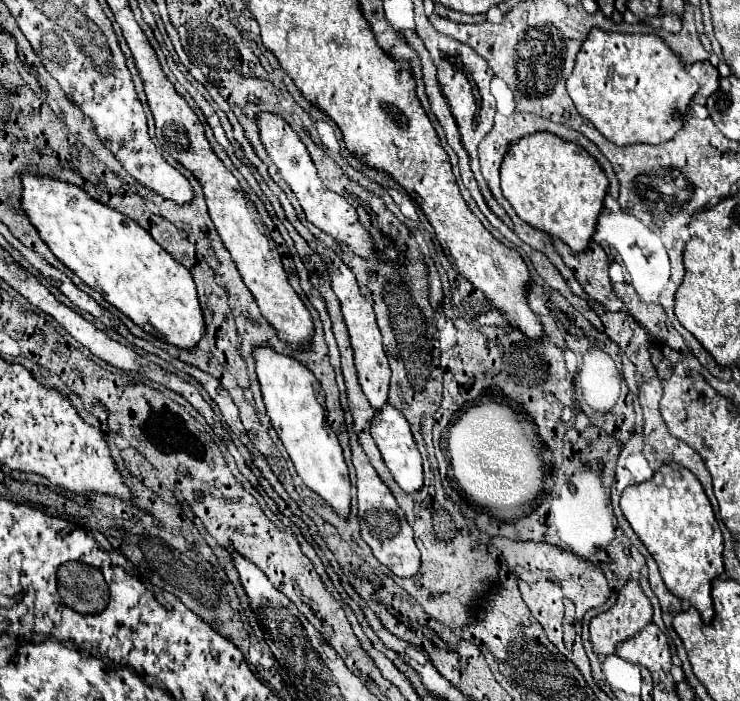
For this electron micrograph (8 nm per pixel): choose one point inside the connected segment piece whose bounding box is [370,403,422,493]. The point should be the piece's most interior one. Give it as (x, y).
(390, 430)

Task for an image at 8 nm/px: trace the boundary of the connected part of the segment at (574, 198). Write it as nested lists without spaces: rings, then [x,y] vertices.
[[[532,133],[528,137],[522,137],[520,141],[512,143],[510,149],[504,155],[502,167],[500,167],[500,179],[502,179],[502,193],[518,213],[522,221],[528,225],[548,233],[550,237],[562,239],[568,247],[574,251],[584,251],[588,247],[588,241],[594,235],[596,219],[602,209],[602,201],[608,189],[608,179],[598,165],[594,157],[590,157],[580,145],[568,143],[554,133]]]

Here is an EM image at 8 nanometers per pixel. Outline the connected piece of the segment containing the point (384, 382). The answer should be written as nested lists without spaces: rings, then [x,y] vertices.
[[[262,167],[262,169],[258,169],[258,173],[260,173],[262,179],[268,183],[268,187],[272,189],[272,193],[280,199],[282,209],[284,209],[284,213],[286,213],[286,219],[294,225],[294,229],[308,241],[308,245],[312,247],[312,251],[316,251],[316,253],[322,257],[322,261],[326,263],[326,267],[330,269],[328,273],[330,273],[330,281],[332,281],[332,291],[336,293],[336,297],[338,297],[340,303],[342,303],[342,315],[344,315],[344,321],[346,321],[346,327],[348,327],[348,333],[350,333],[350,343],[352,343],[352,349],[354,349],[354,365],[356,365],[356,371],[358,371],[358,381],[360,381],[362,391],[364,391],[364,395],[368,397],[370,405],[372,405],[374,409],[382,407],[382,405],[386,403],[386,399],[388,399],[390,367],[388,367],[386,353],[384,353],[384,349],[382,349],[382,337],[380,337],[380,331],[378,331],[378,325],[376,325],[376,317],[374,317],[372,305],[370,305],[370,303],[364,299],[364,295],[360,293],[354,273],[342,263],[342,259],[340,259],[332,249],[328,249],[322,241],[318,241],[318,239],[300,223],[300,219],[296,217],[294,207],[290,205],[290,201],[288,201],[286,195],[282,193],[282,189],[270,179],[268,169]]]

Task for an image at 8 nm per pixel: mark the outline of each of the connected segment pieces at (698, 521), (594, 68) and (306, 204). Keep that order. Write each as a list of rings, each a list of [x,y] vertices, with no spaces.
[[[666,463],[650,481],[626,487],[620,507],[630,527],[658,563],[666,587],[676,597],[688,599],[700,611],[702,621],[710,623],[714,615],[710,581],[724,571],[724,545],[712,505],[696,475],[692,475],[688,469],[682,469],[678,463]]]
[[[594,29],[576,55],[574,71],[566,79],[566,91],[576,111],[592,121],[608,141],[620,147],[638,143],[658,145],[672,139],[682,127],[698,83],[658,35],[604,33]]]
[[[260,113],[258,119],[256,119],[256,125],[258,125],[260,141],[266,147],[266,153],[270,155],[270,159],[278,167],[278,173],[282,175],[282,179],[290,185],[296,199],[300,201],[306,219],[310,223],[314,223],[318,229],[322,229],[324,233],[328,233],[330,237],[334,237],[336,241],[340,241],[340,243],[348,245],[350,249],[354,249],[356,255],[358,255],[360,241],[364,237],[364,227],[358,221],[358,215],[350,207],[350,203],[346,199],[342,199],[338,193],[330,191],[320,181],[306,145],[300,141],[296,131],[280,115],[274,115],[274,113]]]

